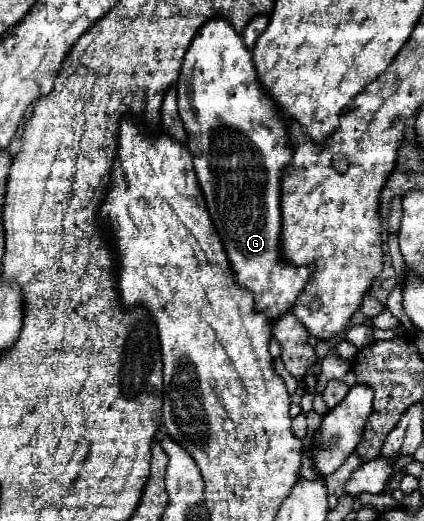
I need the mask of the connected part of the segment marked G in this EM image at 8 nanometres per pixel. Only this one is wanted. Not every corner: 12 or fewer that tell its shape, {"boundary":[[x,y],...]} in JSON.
{"boundary":[[220,16],[176,90],[236,280],[276,320],[312,272],[278,256],[286,122]]}

